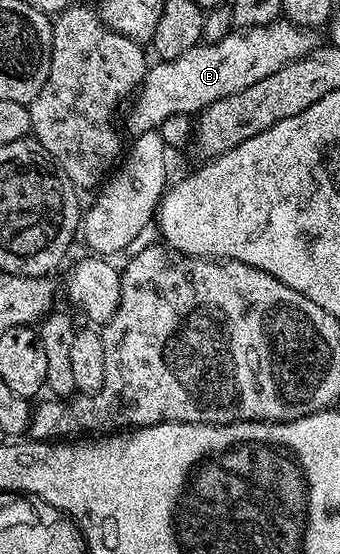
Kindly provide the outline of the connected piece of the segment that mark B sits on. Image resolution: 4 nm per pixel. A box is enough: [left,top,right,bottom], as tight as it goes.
[128,19,314,134]

